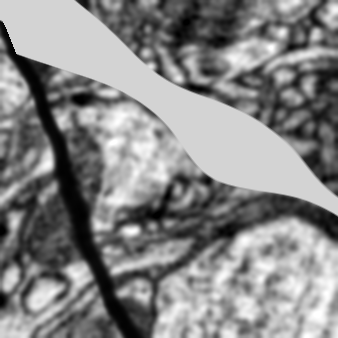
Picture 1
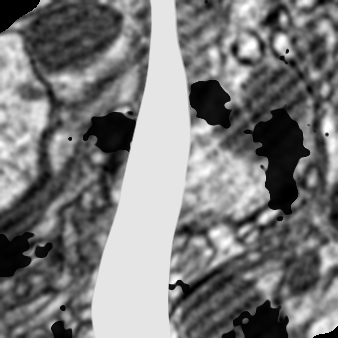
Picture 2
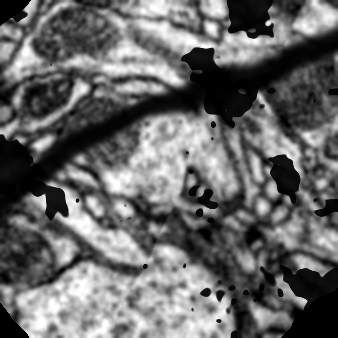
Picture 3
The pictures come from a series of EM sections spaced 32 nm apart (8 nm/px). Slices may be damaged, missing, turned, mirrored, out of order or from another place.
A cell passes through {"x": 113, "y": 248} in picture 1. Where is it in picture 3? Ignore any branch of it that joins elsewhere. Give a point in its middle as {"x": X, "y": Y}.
{"x": 93, "y": 203}

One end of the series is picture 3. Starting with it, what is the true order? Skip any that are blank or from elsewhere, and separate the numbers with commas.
3, 1, 2

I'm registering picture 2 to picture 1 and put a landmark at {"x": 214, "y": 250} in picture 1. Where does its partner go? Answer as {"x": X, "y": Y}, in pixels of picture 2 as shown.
{"x": 32, "y": 170}

